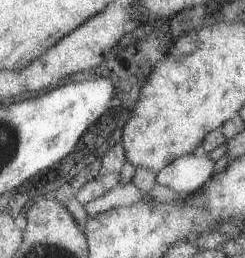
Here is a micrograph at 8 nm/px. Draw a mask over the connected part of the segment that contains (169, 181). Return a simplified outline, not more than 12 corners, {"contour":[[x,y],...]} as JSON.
{"contour":[[201,151],[175,159],[158,184],[187,197],[215,174]]}

